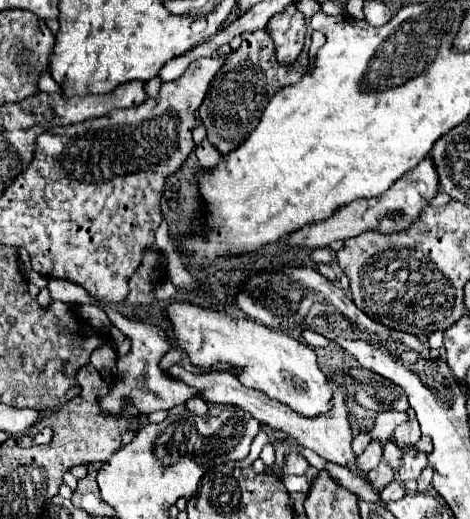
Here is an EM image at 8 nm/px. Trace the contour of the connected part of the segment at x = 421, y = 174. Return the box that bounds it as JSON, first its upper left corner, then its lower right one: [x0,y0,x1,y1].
[283,158,439,248]

